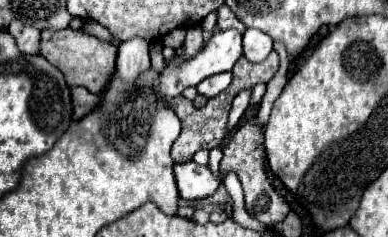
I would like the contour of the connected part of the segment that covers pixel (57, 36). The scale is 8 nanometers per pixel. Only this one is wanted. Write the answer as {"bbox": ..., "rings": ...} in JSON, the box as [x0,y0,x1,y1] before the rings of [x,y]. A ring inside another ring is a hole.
{"bbox":[40,29,118,93],"rings":[[[44,29],[42,31],[42,41],[40,41],[40,55],[46,57],[52,65],[56,65],[70,87],[86,87],[90,93],[104,93],[108,87],[110,77],[114,75],[114,63],[116,63],[116,53],[118,49],[110,43],[104,43],[92,35],[86,35],[84,31],[74,31],[74,29]]]}

